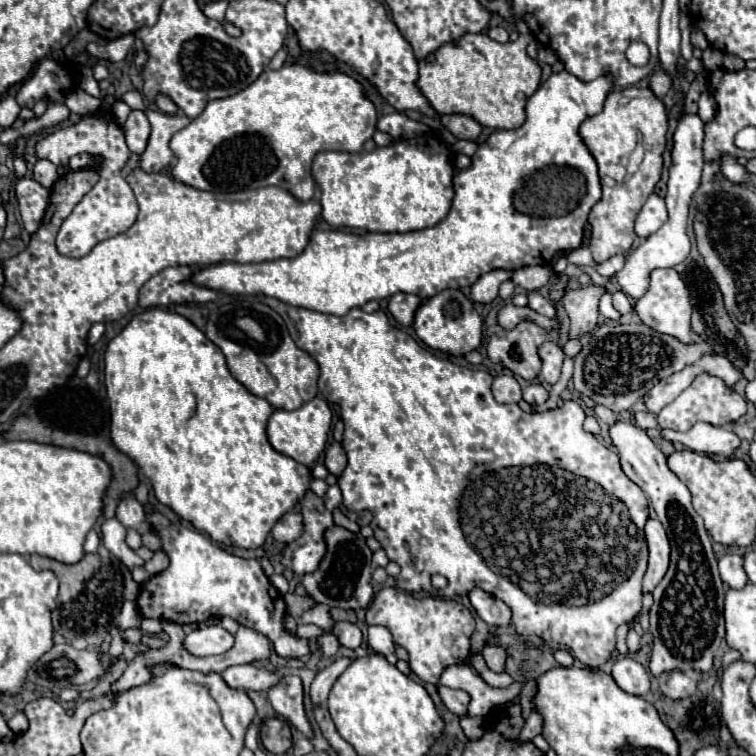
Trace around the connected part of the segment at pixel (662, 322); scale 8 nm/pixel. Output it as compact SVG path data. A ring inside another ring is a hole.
M658 268L650 272L650 286L648 292L636 300L634 306L638 318L660 334L668 334L678 338L682 344L692 344L692 328L690 328L690 314L692 314L692 294L686 286L684 278L674 268Z

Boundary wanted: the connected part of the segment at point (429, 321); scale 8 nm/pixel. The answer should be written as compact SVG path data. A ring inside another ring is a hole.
M444 290L424 300L414 316L414 330L426 346L450 356L466 356L482 344L482 318L460 290Z

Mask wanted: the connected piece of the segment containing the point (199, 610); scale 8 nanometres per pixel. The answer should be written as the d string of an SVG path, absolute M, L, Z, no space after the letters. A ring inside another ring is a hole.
M158 512L146 518L162 538L162 548L170 558L170 566L140 586L136 606L144 618L188 624L230 616L238 624L264 634L274 644L274 650L280 656L294 658L308 654L308 640L294 638L284 630L282 620L286 604L284 600L280 600L278 590L270 584L256 558L246 560L234 556L214 544L202 532L184 528L182 524L172 524Z

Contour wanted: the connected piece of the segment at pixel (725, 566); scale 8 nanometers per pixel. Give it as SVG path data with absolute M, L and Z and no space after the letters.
M730 552L724 554L718 560L718 568L720 568L720 576L722 580L730 586L730 588L742 588L748 582L748 576L744 572L744 556L738 552Z

